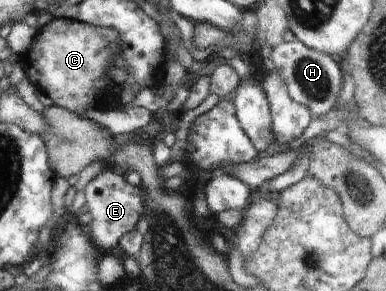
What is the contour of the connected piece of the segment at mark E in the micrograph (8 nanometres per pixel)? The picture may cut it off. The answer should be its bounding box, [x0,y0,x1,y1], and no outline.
[84,168,145,253]

